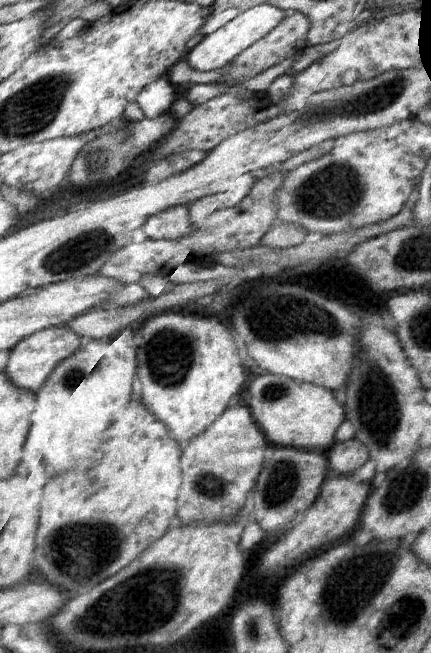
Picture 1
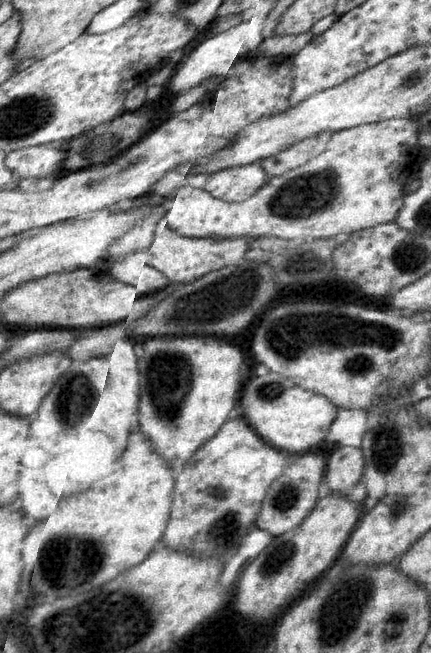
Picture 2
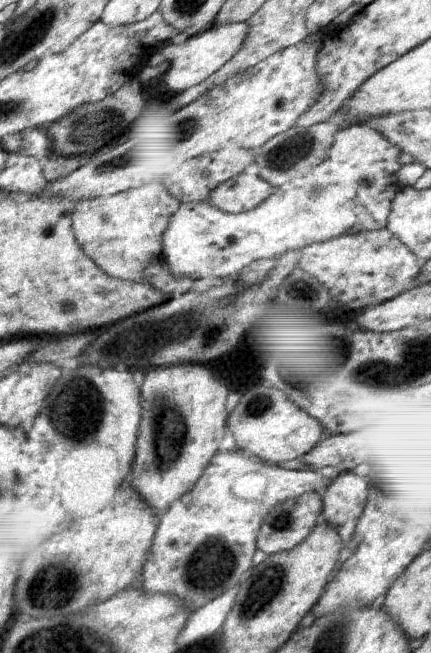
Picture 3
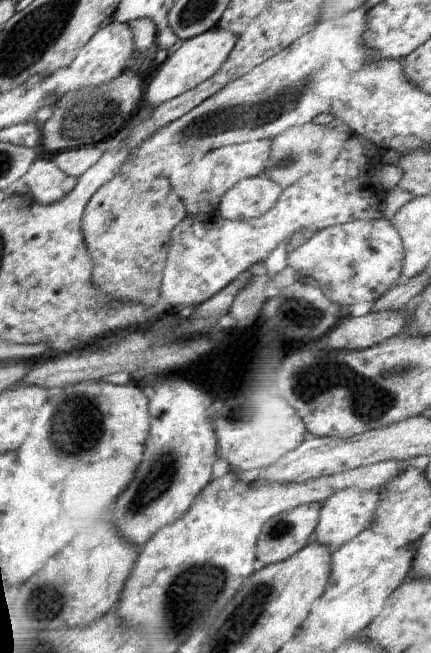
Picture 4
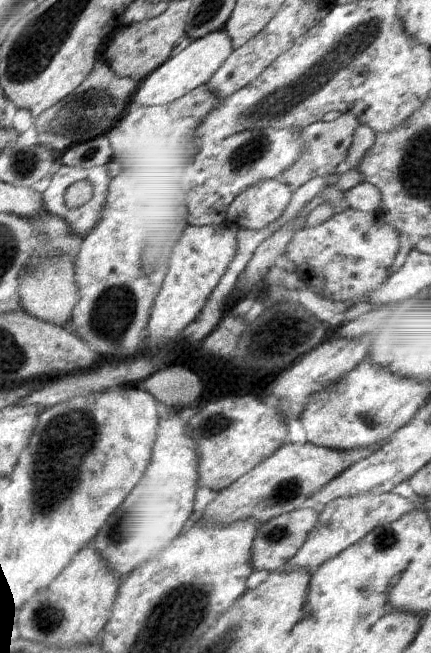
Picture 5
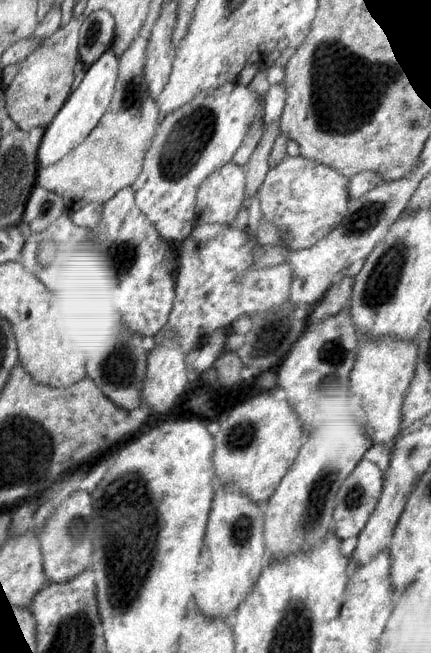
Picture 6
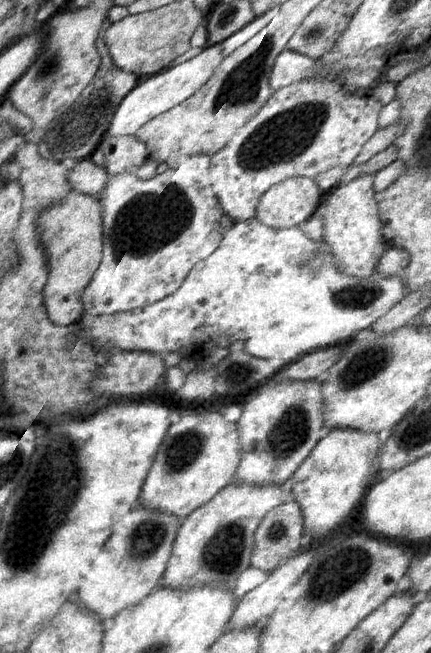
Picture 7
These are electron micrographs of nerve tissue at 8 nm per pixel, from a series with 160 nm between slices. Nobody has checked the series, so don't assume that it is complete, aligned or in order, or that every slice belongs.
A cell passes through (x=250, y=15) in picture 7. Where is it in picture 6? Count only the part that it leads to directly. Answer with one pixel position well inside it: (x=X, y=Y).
(x=97, y=35)

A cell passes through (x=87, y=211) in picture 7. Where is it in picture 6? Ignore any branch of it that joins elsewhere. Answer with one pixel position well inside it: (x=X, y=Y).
(x=53, y=346)

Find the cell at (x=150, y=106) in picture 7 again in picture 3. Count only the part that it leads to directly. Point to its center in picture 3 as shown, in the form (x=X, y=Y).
(x=192, y=60)

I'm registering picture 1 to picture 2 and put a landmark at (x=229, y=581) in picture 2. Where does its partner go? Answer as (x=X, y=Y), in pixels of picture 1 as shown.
(x=230, y=583)

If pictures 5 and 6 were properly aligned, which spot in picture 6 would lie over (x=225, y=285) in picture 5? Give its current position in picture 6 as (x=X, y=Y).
(x=208, y=285)

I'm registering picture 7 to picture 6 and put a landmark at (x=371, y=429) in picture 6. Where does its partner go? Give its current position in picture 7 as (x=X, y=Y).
(x=320, y=476)

